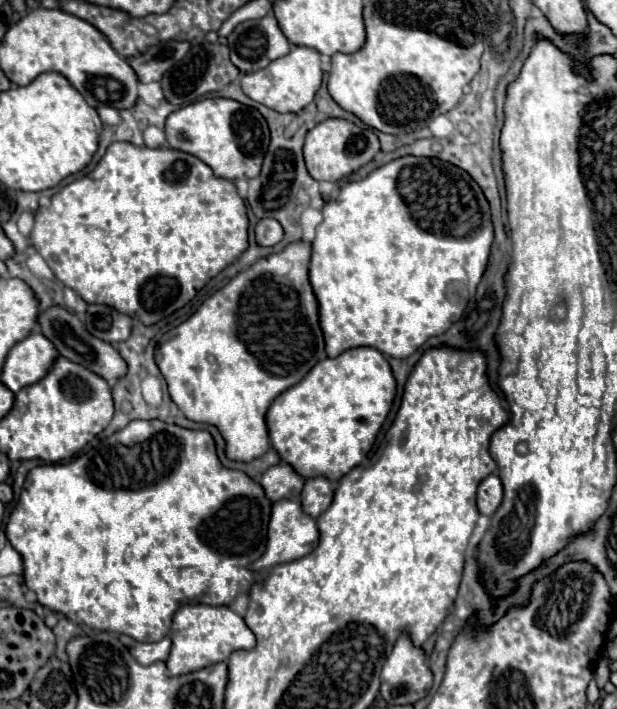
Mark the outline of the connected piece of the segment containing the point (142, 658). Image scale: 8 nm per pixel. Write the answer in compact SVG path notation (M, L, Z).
M119 636L119 640L129 648L129 652L133 652L133 658L135 658L139 664L143 664L143 666L153 664L153 662L159 662L159 660L167 660L169 650L171 650L171 640L169 640L169 636L165 636L163 640L153 642L153 644L137 642L137 640L133 640L131 636Z

